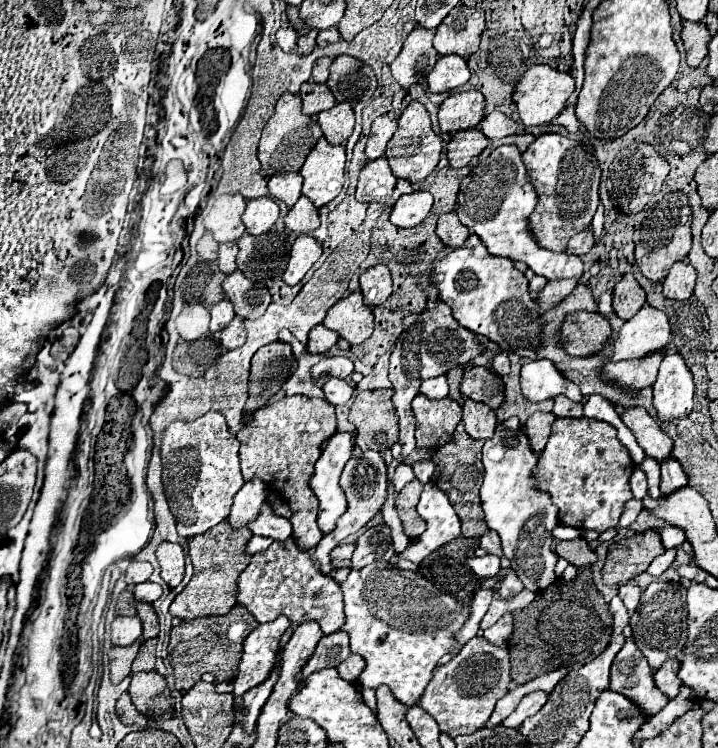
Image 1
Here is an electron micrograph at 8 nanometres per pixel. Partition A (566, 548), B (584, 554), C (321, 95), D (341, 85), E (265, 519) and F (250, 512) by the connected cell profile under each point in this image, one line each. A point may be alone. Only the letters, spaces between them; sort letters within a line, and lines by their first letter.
A B
C
D
E
F

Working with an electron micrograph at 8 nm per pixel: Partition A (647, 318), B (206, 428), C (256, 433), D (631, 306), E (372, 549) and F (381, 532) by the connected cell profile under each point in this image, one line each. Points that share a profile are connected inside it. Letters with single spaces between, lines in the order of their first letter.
A
B
C
D
E F

